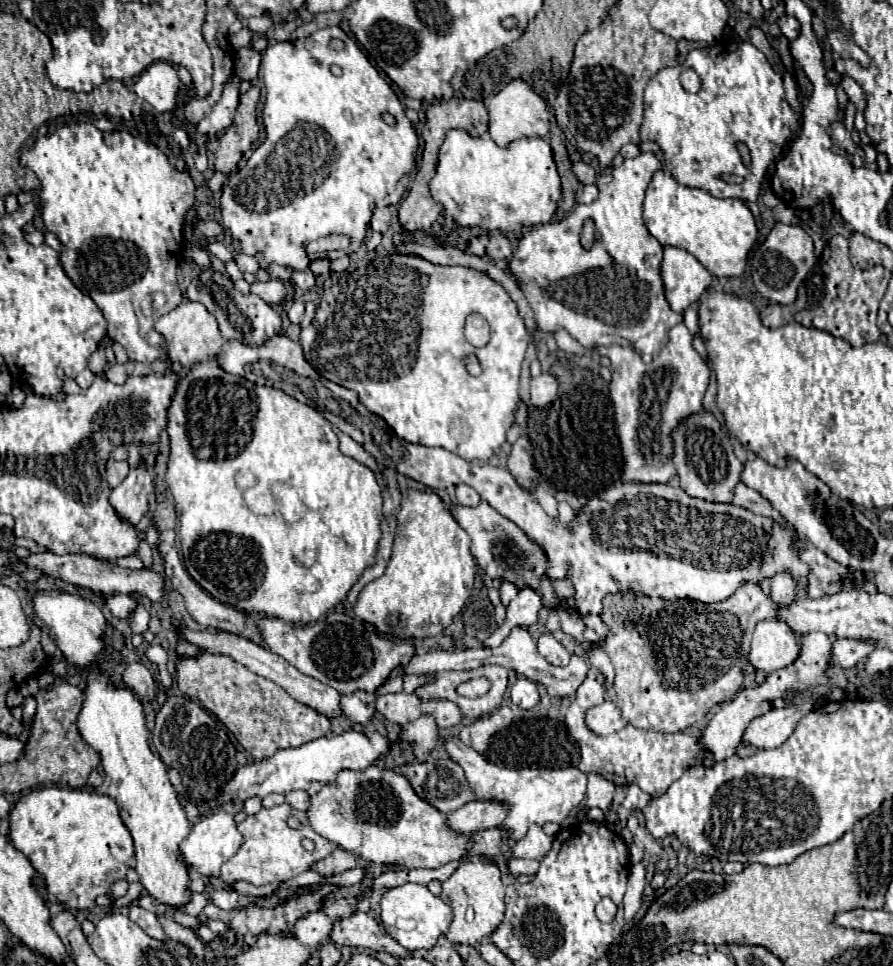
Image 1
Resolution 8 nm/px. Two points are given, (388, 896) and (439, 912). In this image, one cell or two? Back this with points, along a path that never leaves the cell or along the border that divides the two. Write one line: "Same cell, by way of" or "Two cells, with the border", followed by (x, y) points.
Same cell, by way of (435, 914)

